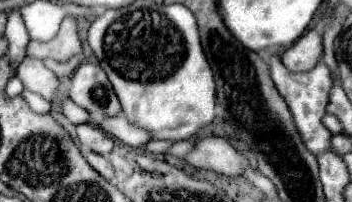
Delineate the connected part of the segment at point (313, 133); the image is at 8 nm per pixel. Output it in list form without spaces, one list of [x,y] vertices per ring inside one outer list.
[[[271,53],[269,57],[269,67],[271,67],[271,77],[275,81],[275,87],[277,91],[281,93],[281,97],[287,101],[291,113],[293,113],[293,119],[295,119],[295,125],[303,137],[303,141],[307,139],[307,149],[313,153],[313,155],[321,155],[321,153],[335,153],[333,145],[331,145],[331,137],[333,133],[323,125],[323,117],[327,115],[327,103],[329,103],[329,93],[331,93],[331,87],[333,87],[333,79],[331,79],[331,73],[327,69],[327,65],[319,63],[317,67],[313,67],[311,71],[305,71],[305,73],[289,73],[283,63],[281,63],[281,57],[277,53]]]

